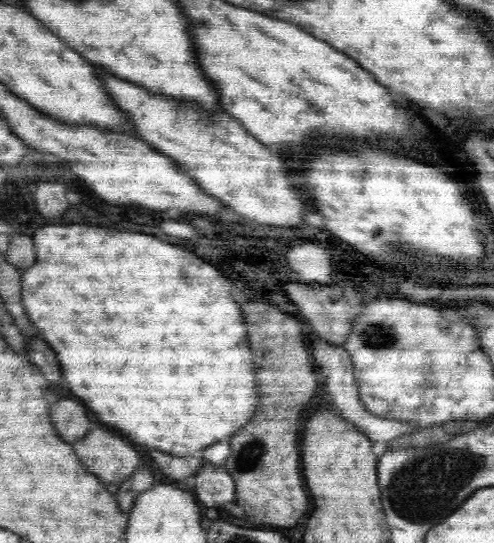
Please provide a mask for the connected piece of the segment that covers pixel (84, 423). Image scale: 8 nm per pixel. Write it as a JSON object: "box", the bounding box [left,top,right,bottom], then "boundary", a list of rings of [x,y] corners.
{"box":[50,399,91,444],"boundary":[[[60,399],[51,405],[50,411],[57,434],[69,444],[83,439],[91,430],[87,410],[73,399]]]}

